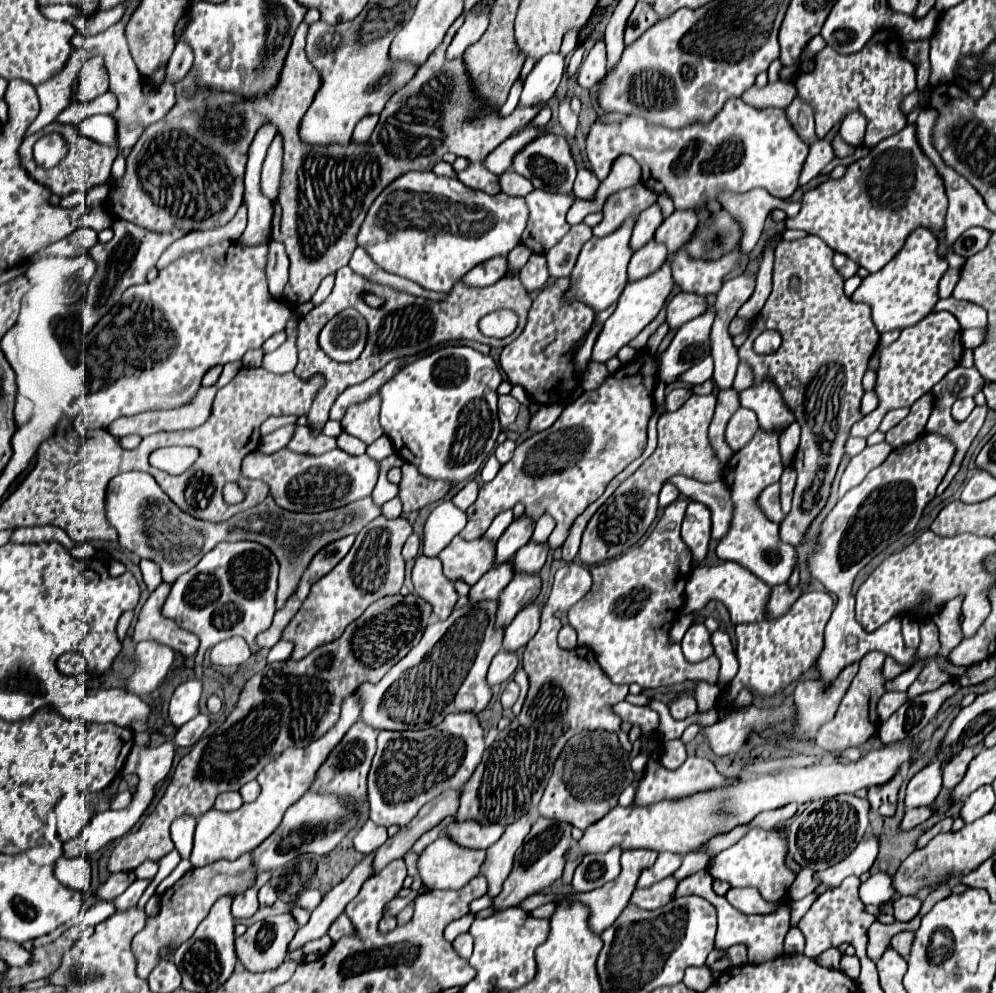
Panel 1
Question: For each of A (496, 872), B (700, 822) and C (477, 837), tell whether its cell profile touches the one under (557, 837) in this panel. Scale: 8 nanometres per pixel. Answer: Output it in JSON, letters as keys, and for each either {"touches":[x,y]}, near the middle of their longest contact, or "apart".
{"A":{"touches":[513,859]},"B":{"touches":[566,851]},"C":"apart"}

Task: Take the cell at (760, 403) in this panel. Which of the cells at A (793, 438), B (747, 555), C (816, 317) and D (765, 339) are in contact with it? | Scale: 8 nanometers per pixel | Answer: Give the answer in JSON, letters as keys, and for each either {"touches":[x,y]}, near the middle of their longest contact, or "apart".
{"A":{"touches":[787,426]},"B":{"touches":[769,431]},"C":{"touches":[780,394]},"D":"apart"}

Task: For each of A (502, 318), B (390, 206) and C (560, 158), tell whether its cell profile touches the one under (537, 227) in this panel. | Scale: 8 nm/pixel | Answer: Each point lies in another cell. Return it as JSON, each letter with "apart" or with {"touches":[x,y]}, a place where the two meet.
{"A":"apart","B":{"touches":[527,219]},"C":{"touches":[553,191]}}

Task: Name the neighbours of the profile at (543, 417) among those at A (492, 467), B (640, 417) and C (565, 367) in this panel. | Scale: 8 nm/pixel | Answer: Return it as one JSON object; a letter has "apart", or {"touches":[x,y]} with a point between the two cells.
{"A":"apart","B":{"touches":[551,424]},"C":{"touches":[550,403]}}

